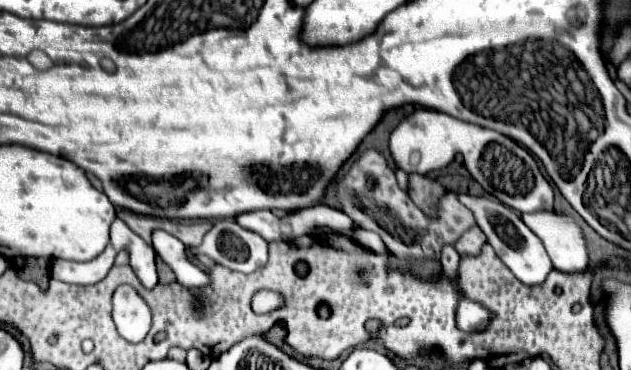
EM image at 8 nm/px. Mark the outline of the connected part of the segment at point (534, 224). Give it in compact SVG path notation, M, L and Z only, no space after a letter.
M555 212L523 214L523 222L541 238L553 266L565 274L587 270L587 248L581 228L569 218Z

